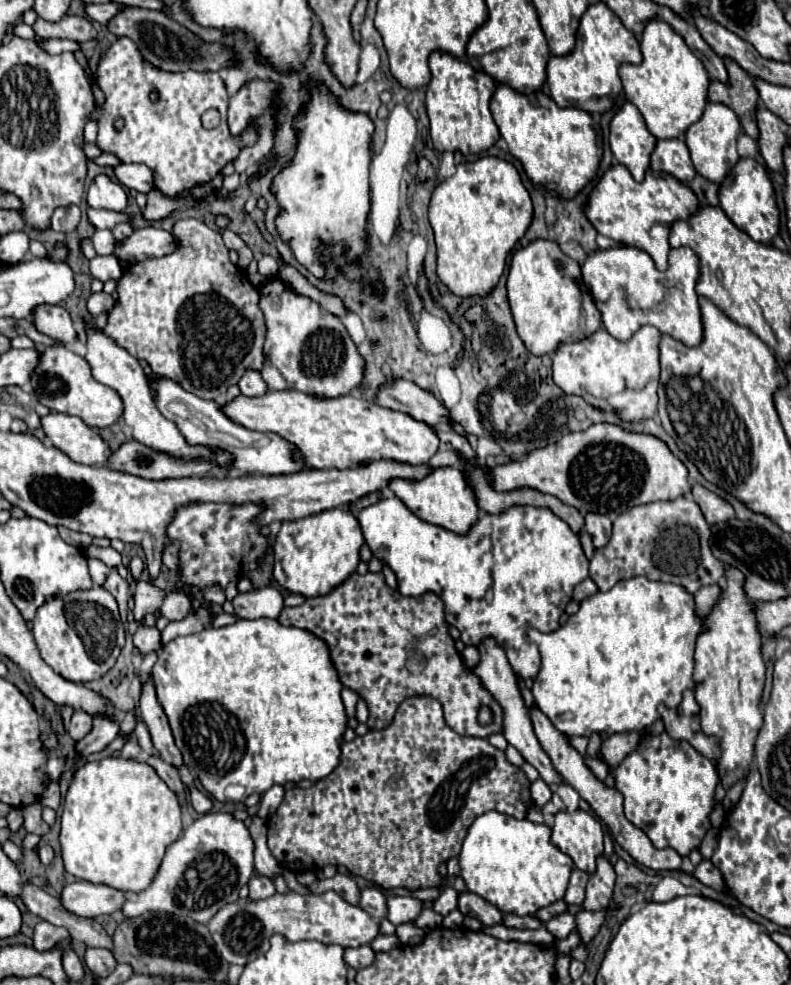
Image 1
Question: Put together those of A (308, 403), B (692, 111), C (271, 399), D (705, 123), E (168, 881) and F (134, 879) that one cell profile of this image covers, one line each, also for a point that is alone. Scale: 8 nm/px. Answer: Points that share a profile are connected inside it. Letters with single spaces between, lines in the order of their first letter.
A C
B
D
E
F

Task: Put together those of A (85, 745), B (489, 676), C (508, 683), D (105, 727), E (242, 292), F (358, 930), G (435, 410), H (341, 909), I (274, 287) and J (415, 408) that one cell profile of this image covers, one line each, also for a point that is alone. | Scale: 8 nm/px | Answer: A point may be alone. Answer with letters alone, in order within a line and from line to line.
A D
B C
E
F H
G J
I

